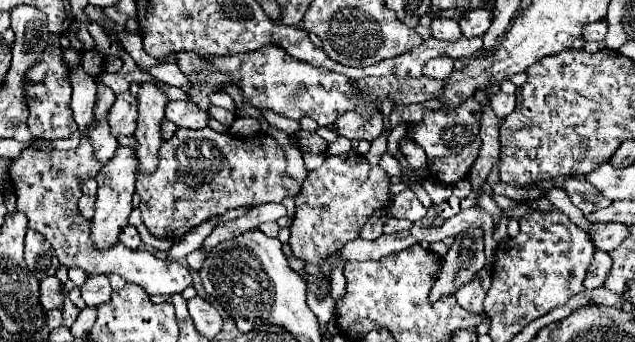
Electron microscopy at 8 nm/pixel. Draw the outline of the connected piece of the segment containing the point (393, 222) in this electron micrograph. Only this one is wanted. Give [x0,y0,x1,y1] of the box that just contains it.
[383,217,413,233]

